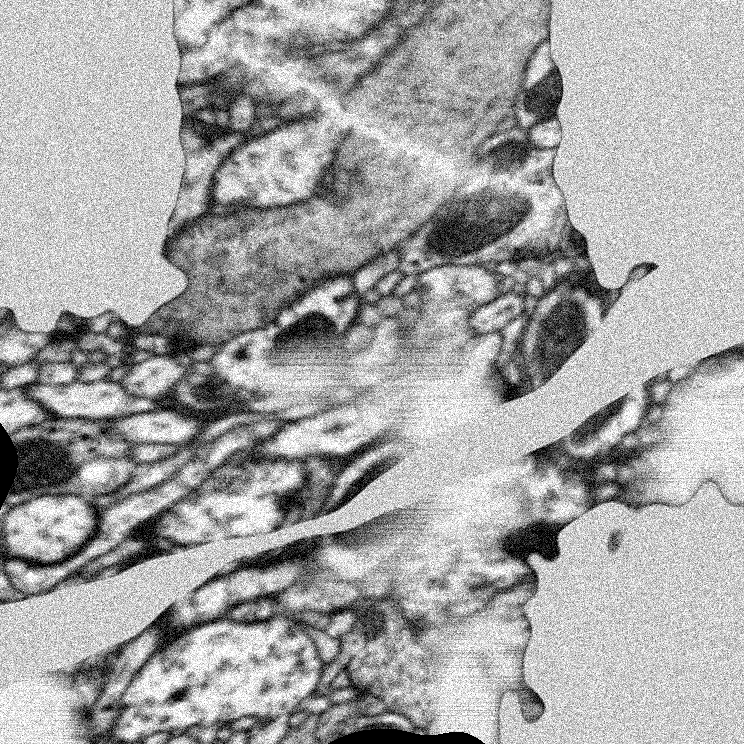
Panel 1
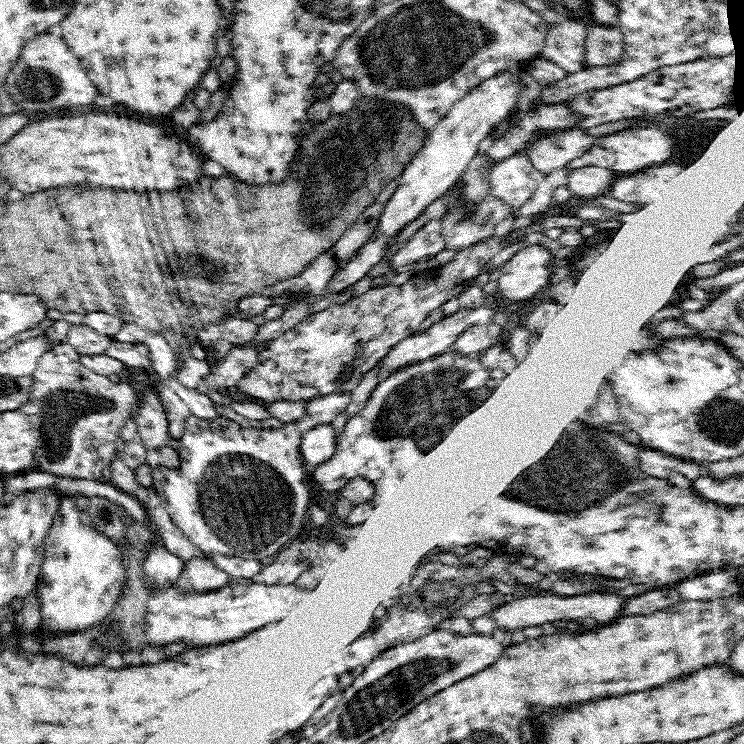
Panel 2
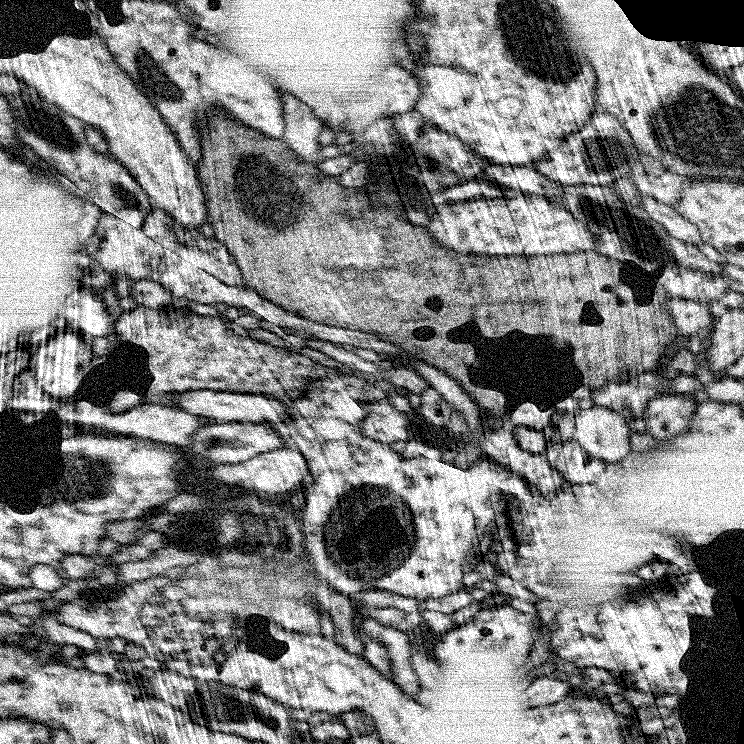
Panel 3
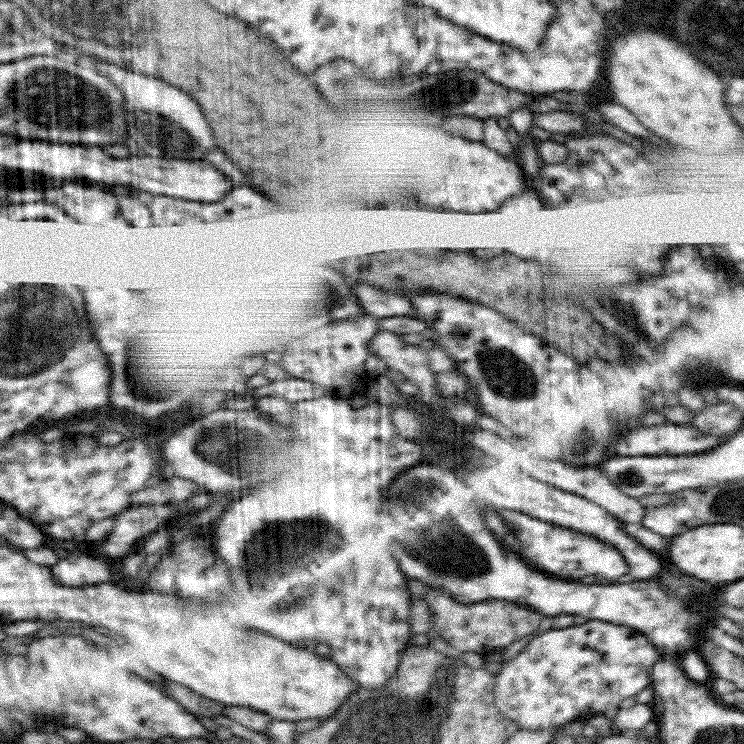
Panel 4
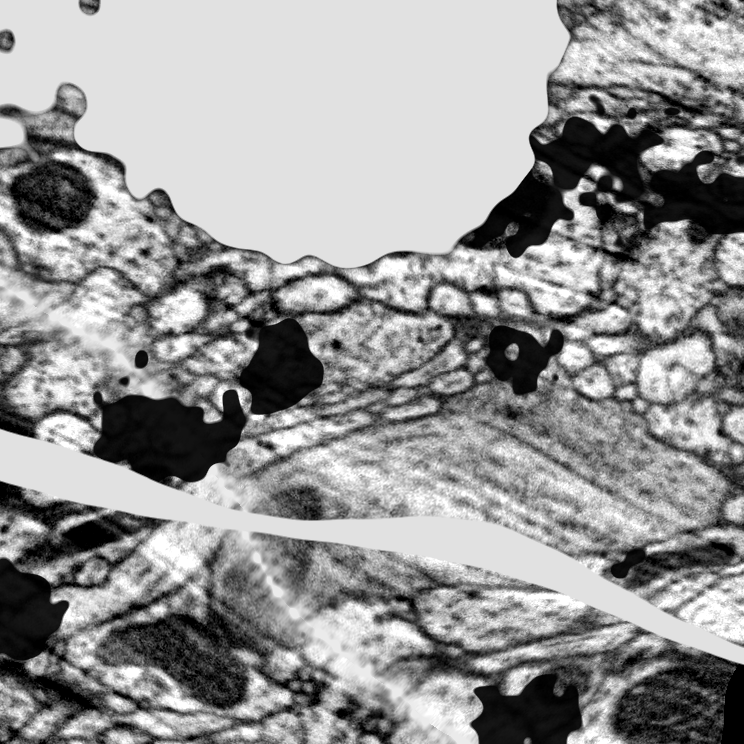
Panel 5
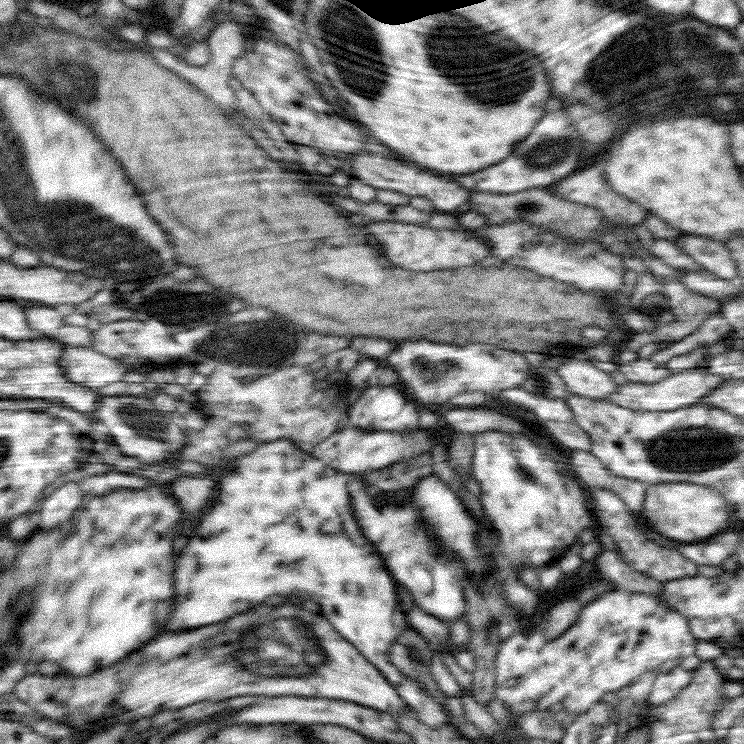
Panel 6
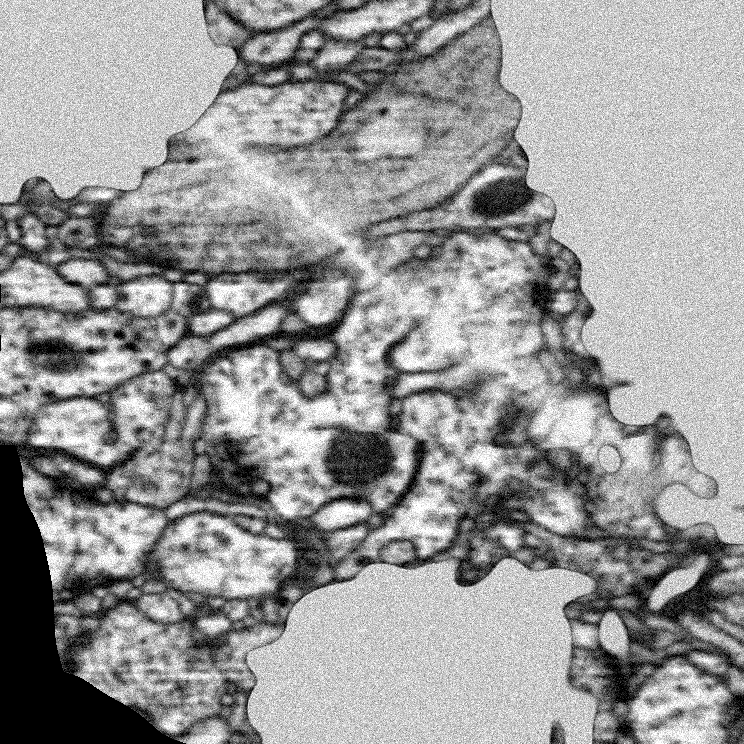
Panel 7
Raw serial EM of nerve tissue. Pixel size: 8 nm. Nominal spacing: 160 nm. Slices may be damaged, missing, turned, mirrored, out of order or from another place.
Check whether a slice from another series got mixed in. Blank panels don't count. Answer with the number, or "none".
none

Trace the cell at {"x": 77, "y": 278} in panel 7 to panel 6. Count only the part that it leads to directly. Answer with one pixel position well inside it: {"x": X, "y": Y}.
{"x": 645, "y": 372}

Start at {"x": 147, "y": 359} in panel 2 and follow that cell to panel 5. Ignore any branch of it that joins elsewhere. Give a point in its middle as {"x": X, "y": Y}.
{"x": 602, "y": 345}

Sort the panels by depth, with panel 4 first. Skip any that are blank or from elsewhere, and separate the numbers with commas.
4, 1, 6, 7, 3, 5, 2

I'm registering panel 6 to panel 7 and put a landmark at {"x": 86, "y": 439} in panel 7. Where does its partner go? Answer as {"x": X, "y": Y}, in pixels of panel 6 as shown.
{"x": 670, "y": 520}

